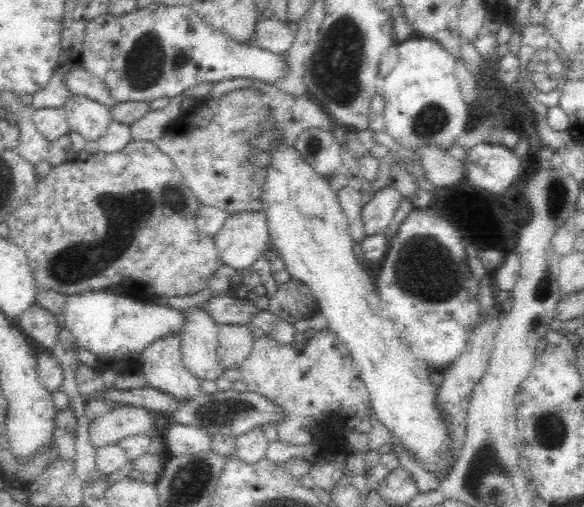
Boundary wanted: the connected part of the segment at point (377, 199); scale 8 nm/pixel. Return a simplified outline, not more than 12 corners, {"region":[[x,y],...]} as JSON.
{"region":[[390,185],[361,210],[366,236],[383,233],[401,194]]}

